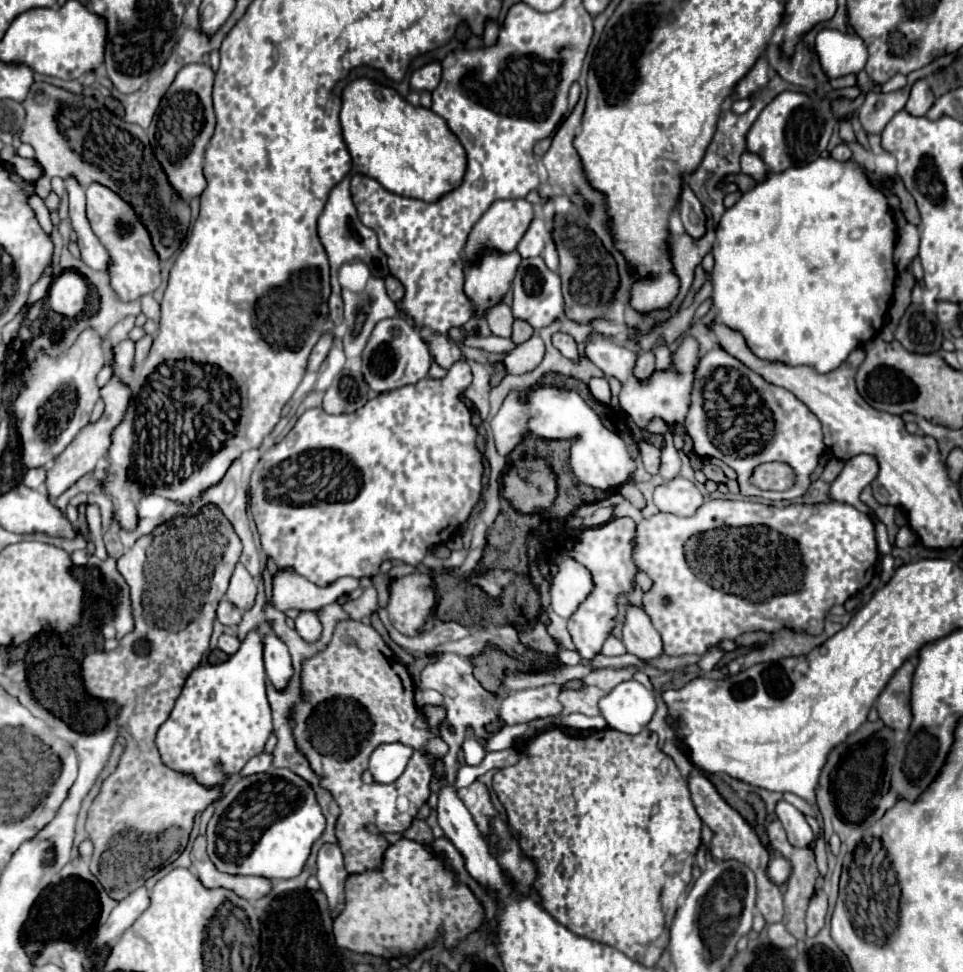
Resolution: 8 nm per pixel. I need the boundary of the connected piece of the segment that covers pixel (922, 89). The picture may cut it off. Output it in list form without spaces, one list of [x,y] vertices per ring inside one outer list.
[[[920,79],[914,83],[914,87],[910,91],[910,99],[904,109],[914,117],[924,117],[932,103],[934,103],[934,93],[930,91],[928,83],[924,79]]]

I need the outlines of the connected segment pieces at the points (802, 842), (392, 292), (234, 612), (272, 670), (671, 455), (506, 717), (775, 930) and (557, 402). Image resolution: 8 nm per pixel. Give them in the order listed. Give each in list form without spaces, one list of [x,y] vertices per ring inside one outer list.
[[[780,801],[776,805],[776,815],[782,821],[782,825],[784,825],[786,833],[788,833],[788,841],[794,847],[808,847],[812,843],[814,833],[810,829],[806,817],[796,807],[792,807],[786,801]]]
[[[392,275],[385,278],[385,287],[390,298],[397,302],[404,296],[404,287],[400,281]]]
[[[222,599],[218,605],[218,611],[216,611],[216,619],[224,625],[238,625],[242,619],[242,611],[236,605],[232,605],[230,601]]]
[[[270,631],[262,637],[262,645],[264,645],[264,667],[268,679],[278,689],[286,687],[286,683],[292,677],[292,659],[286,643],[276,633]]]
[[[666,445],[662,449],[662,465],[660,465],[660,475],[670,481],[674,479],[676,475],[680,473],[680,457],[678,457],[678,451],[674,445]]]
[[[544,685],[536,689],[524,689],[508,693],[500,699],[498,715],[506,725],[530,723],[534,719],[546,719],[562,713],[562,703],[558,701],[558,693],[562,685]]]
[[[774,923],[774,925],[768,925],[768,937],[770,941],[776,945],[776,947],[792,947],[796,945],[796,939],[786,931],[786,927],[782,923]]]
[[[532,387],[526,395],[510,391],[504,399],[500,413],[490,421],[490,431],[496,443],[496,451],[508,457],[526,433],[534,433],[540,439],[562,440],[576,438],[570,447],[570,467],[580,483],[594,489],[612,489],[634,479],[636,461],[630,457],[626,443],[614,431],[602,425],[600,417],[586,405],[576,391],[562,391],[558,387]]]

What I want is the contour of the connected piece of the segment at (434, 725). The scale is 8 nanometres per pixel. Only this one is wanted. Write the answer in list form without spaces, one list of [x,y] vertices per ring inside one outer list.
[[[420,705],[416,711],[420,719],[426,723],[428,731],[438,737],[440,725],[446,721],[446,707],[444,705]]]

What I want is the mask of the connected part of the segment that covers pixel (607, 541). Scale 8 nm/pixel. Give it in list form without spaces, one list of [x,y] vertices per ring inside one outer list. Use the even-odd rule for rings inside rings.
[[[618,517],[602,527],[588,527],[582,529],[576,537],[576,543],[572,549],[568,549],[568,555],[590,569],[590,575],[594,577],[594,589],[590,591],[590,597],[578,605],[578,609],[568,619],[568,631],[572,635],[572,643],[576,645],[576,651],[582,655],[582,659],[594,659],[602,643],[608,639],[616,625],[616,599],[622,593],[634,591],[634,579],[638,573],[638,567],[632,561],[632,549],[634,549],[634,533],[636,523],[630,517]]]

